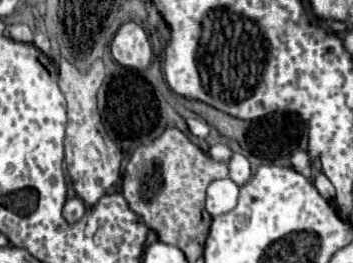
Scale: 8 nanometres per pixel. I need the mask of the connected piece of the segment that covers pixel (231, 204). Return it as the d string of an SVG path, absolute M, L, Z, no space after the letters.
M216 179L206 191L206 211L216 217L232 211L238 203L238 185L232 179Z

